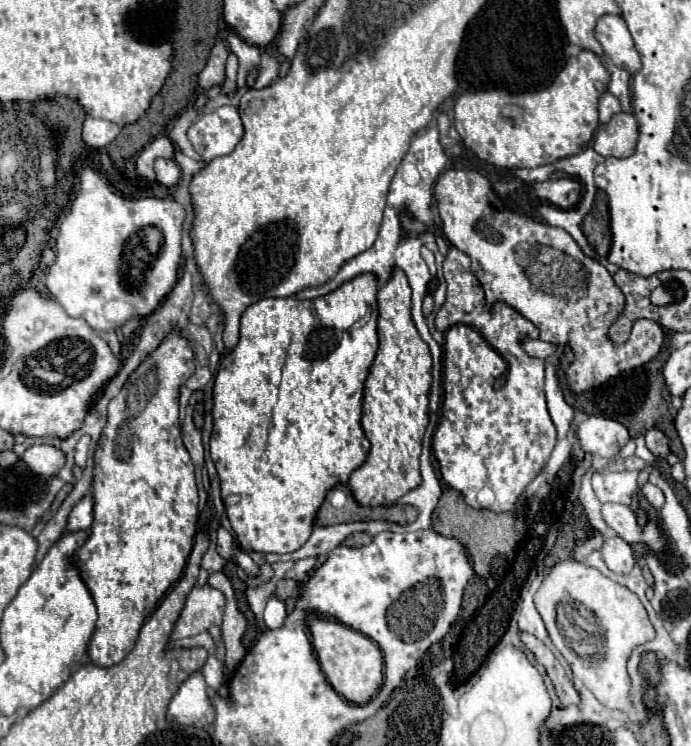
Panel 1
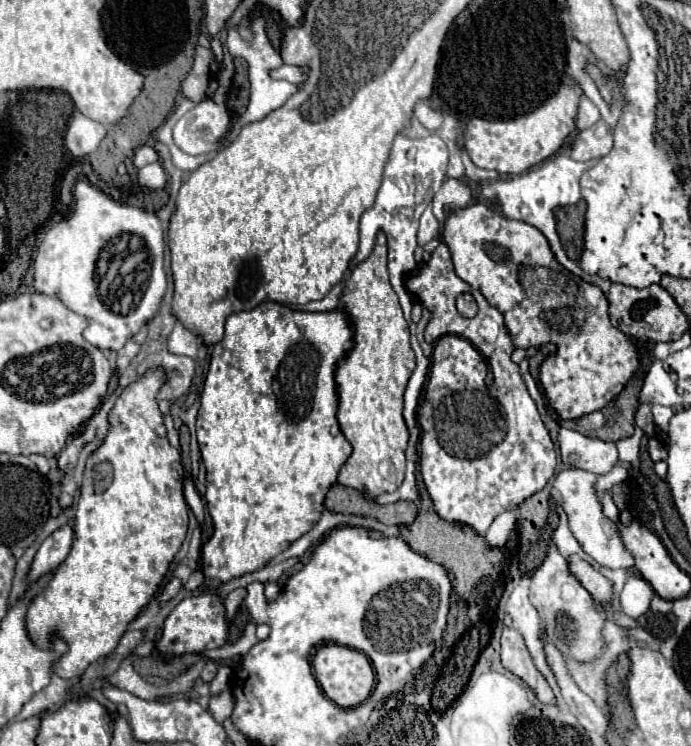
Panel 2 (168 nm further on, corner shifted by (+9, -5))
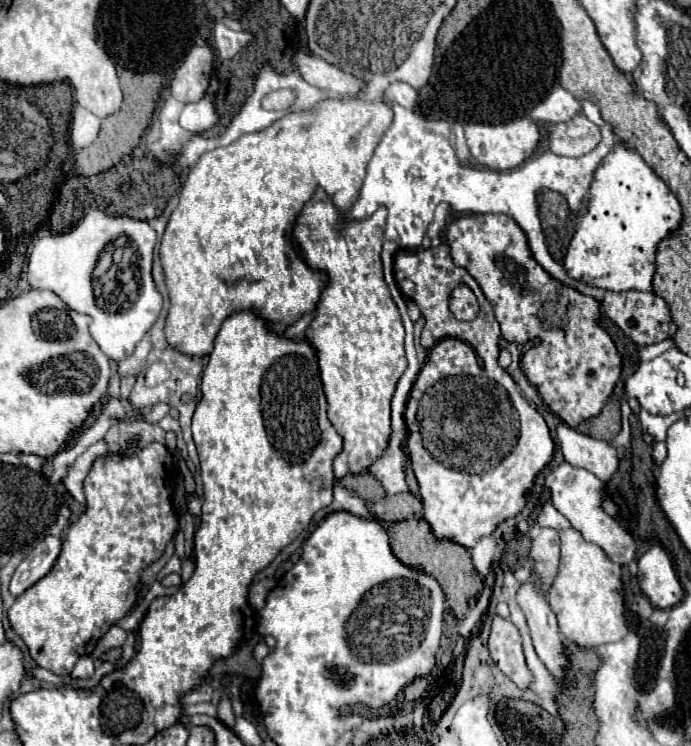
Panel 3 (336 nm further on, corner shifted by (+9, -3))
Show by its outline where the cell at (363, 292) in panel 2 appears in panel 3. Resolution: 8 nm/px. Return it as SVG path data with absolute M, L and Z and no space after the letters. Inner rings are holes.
M323 190L305 204L293 238L311 268L325 270L329 284L317 304L317 316L305 332L319 358L327 396L327 414L343 438L343 450L333 460L335 478L365 472L381 458L391 438L391 398L407 368L403 350L405 328L383 278L381 248L387 210L379 208L363 222L341 220Z

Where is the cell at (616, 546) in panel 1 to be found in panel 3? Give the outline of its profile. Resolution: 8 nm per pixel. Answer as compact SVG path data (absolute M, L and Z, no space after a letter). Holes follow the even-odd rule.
M567 462L559 464L557 468L553 468L551 472L545 474L545 486L551 490L551 504L571 522L571 526L581 532L581 536L599 546L615 564L619 566L627 566L631 570L631 574L637 574L637 560L635 560L635 552L637 552L637 544L633 540L633 536L623 530L605 510L603 510L603 488L605 482L601 482L597 476L593 476L591 472L587 472L585 468L575 468Z

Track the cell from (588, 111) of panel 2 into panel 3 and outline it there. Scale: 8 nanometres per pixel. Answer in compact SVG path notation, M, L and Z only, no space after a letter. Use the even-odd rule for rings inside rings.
M555 86L549 92L549 96L529 112L529 116L543 124L547 124L547 122L557 124L557 122L569 122L581 112L583 112L581 100L577 100L563 86Z

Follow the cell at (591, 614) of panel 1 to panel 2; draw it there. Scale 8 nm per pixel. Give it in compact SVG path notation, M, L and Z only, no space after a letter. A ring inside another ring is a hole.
M553 542L547 548L545 560L531 576L529 600L543 618L551 642L563 654L569 654L581 662L589 662L601 656L601 650L605 646L601 638L601 630L605 626L605 614L599 610L599 604L591 598L591 594L577 582L577 578L569 574L567 562Z

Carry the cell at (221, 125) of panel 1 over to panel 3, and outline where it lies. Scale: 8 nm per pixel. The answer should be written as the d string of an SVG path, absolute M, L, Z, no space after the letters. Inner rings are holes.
M205 94L199 102L193 104L185 104L183 112L181 112L181 128L193 132L193 134L201 134L209 128L213 128L219 122L215 104L213 104L213 96Z

